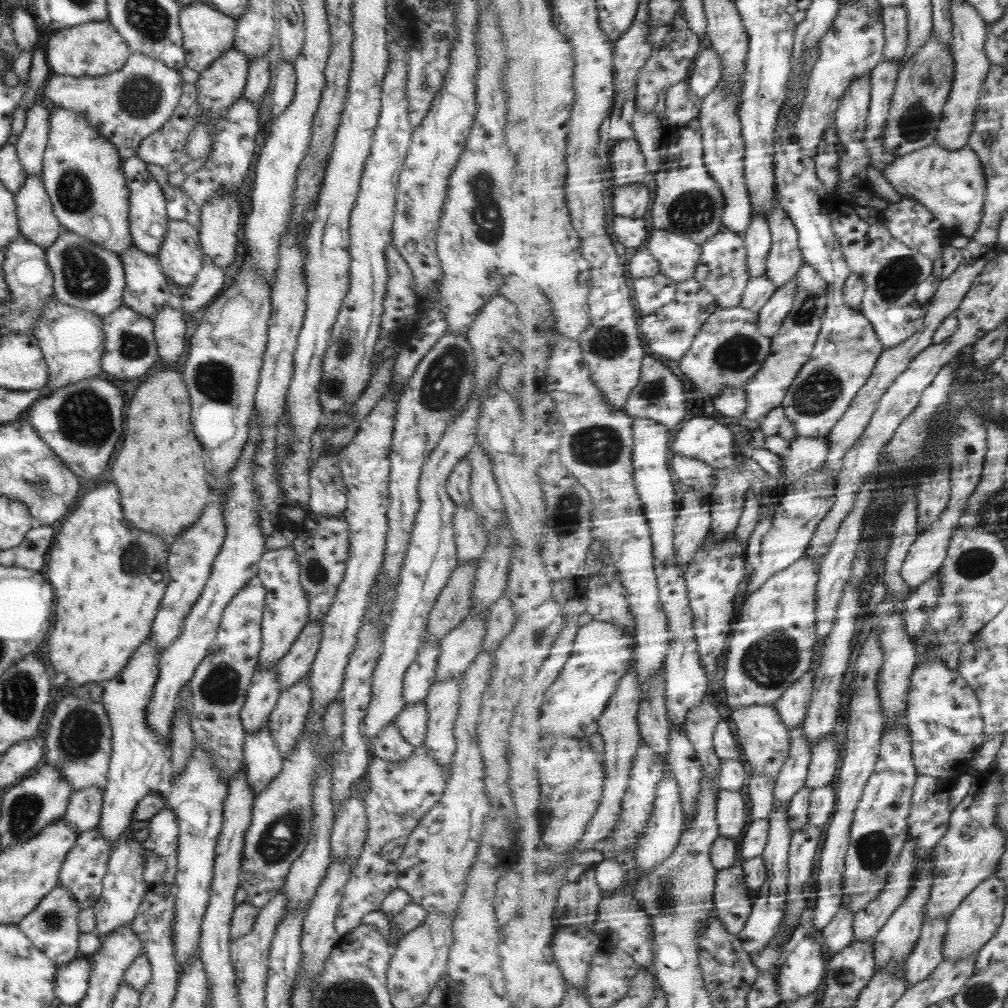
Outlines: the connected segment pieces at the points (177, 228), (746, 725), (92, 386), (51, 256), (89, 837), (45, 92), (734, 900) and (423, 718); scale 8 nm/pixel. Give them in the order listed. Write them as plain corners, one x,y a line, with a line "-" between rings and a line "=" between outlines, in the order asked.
169,219
168,232
160,245
157,259
171,284
192,284
202,269
203,258
197,228
184,220
=
776,704
772,705
754,705
742,707
732,712
733,720
737,724
739,742
744,748
744,762
750,767
751,774
762,773
768,777
774,777
778,780
782,769
790,757
791,732
788,725
782,719
780,709
=
102,376
82,379
42,396
24,416
64,465
83,482
84,478
96,478
104,472
122,436
124,396
116,386
100,378
=
62,230
56,242
45,251
47,265
53,272
53,294
58,301
76,309
86,309
98,317
113,313
123,306
126,281
123,262
118,253
68,230
=
96,826
89,831
80,833
76,839
76,844
70,848
70,852
64,858
58,885
64,885
65,888
68,888
72,892
82,910
93,908
96,902
101,899
103,894
101,881
107,872
110,853
110,843
106,841
106,837
102,835
102,831
=
134,52
118,72
97,77
50,74
45,86
39,90
38,98
51,108
60,106
74,111
78,118
87,122
88,127
94,127
110,139
124,160
136,156
142,140
160,130
170,118
178,106
184,83
179,69
168,67
152,56
=
746,857
738,860
737,866
720,871
715,891
715,908
721,920
733,934
740,935
754,913
757,898
745,882
=
424,701
405,703
395,721
402,737
414,748
424,744
428,724
428,711

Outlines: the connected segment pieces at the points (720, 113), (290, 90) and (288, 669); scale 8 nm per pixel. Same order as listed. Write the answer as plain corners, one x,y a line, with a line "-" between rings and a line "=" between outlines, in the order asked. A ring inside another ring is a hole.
720,83
718,88
708,95
701,108
700,122
704,129
706,164
713,177
720,183
725,192
726,212
725,226
727,229
744,234
754,222
753,198
746,183
746,139
744,138
743,122
740,112
742,98
730,95
726,85
=
282,60
272,68
274,74
274,91
272,92
272,116
278,118
288,104
292,102
296,86
296,74
293,64
=
322,619
309,620
290,650
276,664
280,683
282,683
281,690
309,675
320,646
320,640
322,640
322,632
324,632
322,626
324,626

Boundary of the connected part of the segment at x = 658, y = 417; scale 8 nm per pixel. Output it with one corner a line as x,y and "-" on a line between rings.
650,355
643,362
642,380
638,387
634,388
625,411
635,419
650,419
659,425
665,425
671,432
678,426
684,426
688,421
689,400
686,394
684,382
668,366
665,366
662,360

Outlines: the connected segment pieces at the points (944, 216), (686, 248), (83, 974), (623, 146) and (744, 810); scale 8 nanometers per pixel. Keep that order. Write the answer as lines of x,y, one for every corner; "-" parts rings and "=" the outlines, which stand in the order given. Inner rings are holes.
934,144
900,158
883,175
901,196
915,198
934,211
945,222
952,236
962,234
971,239
978,233
985,217
989,187
986,168
972,147
948,150
=
654,230
645,248
654,254
662,266
662,273
678,282
696,277
698,264
703,255
702,245
686,238
684,234
674,234
668,230
=
81,954
69,963
57,965
57,968
54,987
57,1000
62,1005
77,1007
89,987
92,972
89,958
=
636,138
620,141
612,153
612,172
616,186
647,181
647,158
=
723,789
719,795
718,822
722,836
741,840
748,826
748,804
741,792

